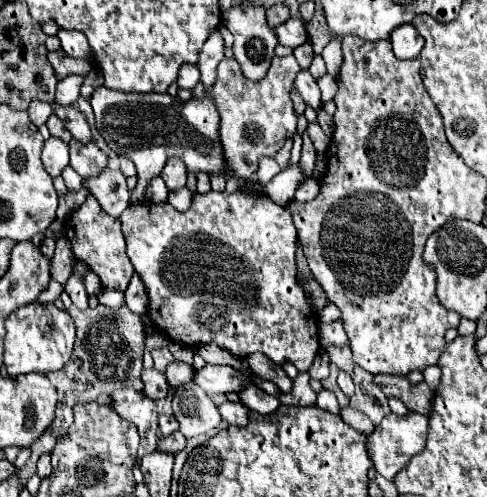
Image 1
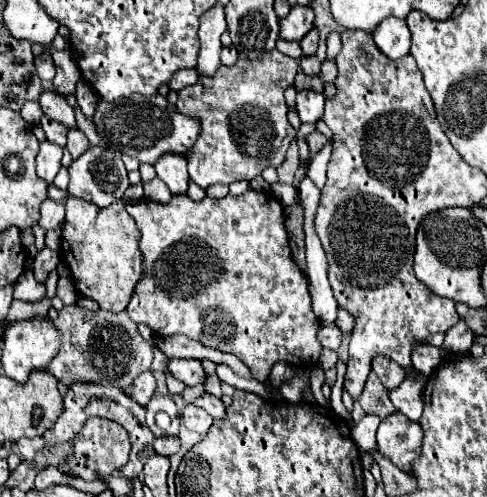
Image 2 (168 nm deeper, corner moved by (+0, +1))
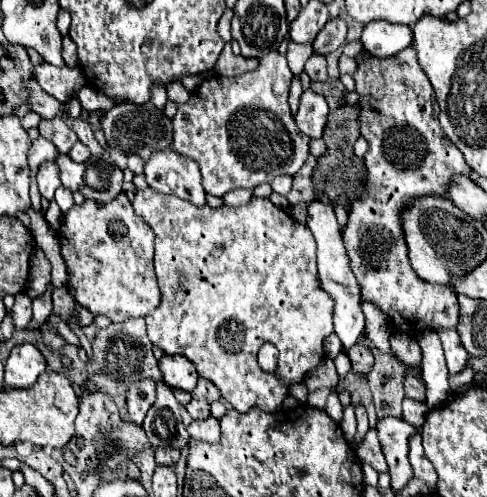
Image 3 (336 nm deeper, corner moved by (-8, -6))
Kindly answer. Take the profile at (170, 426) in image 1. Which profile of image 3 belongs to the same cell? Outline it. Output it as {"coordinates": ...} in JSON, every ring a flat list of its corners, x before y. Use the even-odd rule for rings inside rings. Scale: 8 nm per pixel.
{"coordinates":[[162,380,156,382,156,402,148,410,144,418,144,432,154,448,158,446,172,446,184,448,190,440,188,426,192,418,188,416,186,408,174,398,172,388,166,386]]}

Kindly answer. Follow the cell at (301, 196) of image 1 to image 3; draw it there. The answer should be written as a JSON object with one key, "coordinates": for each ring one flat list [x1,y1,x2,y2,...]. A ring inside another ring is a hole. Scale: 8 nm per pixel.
{"coordinates":[[310,202,308,204,308,228,314,234,314,240,318,244,320,286,322,286,324,292,328,292,336,300,334,332,338,334,344,348,348,350,352,344,356,344,358,336,364,332,364,312,362,312,362,306,360,306,360,284,352,274,348,254,346,254,346,248,344,248,344,242,342,242,342,232,338,228,332,204]]}

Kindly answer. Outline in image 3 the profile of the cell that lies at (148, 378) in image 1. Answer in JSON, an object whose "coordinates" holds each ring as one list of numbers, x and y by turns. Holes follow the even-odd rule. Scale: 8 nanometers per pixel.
{"coordinates":[[146,378,146,380,134,382,126,392,126,406,128,406,130,420,140,426,148,408,154,404,154,400,156,400,156,382,154,380]]}

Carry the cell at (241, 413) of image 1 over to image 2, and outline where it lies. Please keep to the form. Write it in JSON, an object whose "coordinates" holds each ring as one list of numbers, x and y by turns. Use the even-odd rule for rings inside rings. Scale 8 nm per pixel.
{"coordinates":[[210,393,204,395,204,397,198,397,194,401,194,405,200,405,202,409,206,409,214,419,224,419,226,417,226,407,224,407,222,399,218,399,218,397,210,395]]}

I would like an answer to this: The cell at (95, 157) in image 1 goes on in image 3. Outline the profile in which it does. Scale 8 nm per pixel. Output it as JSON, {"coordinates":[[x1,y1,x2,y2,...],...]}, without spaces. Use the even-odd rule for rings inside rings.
{"coordinates":[[76,142,74,144,74,148,70,150,70,154,68,154,74,162,86,162,88,158,90,158,90,150,82,144,82,142]]}

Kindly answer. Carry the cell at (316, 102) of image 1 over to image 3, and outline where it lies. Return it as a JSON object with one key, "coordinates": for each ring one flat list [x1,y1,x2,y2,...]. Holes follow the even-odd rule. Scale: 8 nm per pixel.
{"coordinates":[[304,90,300,96,300,106,294,116,296,126,300,132,304,132,310,138,322,138,322,132,328,124,328,104,322,94,316,94,314,90]]}

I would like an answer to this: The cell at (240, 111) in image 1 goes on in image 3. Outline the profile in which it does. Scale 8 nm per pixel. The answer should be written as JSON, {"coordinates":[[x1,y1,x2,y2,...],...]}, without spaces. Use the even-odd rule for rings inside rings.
{"coordinates":[[268,52,258,70,232,78,208,76,190,100,178,106,172,118,172,150,200,164,208,194,222,198,236,188,254,188,282,174,294,176,302,168,310,154,310,138,296,128,288,106,292,76,286,56]]}

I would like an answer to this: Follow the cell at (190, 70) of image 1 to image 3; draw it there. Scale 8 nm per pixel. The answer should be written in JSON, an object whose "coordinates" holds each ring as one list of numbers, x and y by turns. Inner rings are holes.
{"coordinates":[[180,82,168,84,168,100,176,102,176,104,184,104,184,102,188,102,188,96,190,96,190,92]]}

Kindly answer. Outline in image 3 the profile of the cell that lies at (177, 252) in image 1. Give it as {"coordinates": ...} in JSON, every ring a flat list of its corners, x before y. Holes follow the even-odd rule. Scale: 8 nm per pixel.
{"coordinates":[[146,188,142,192,136,192,134,198,134,210,138,216,142,216,154,230,156,234,156,252,154,252,154,268,156,268,156,276,158,276,158,286,160,286,160,304,154,312,150,312,146,316,146,326,148,326,148,338,152,344,160,346,166,354,184,354,188,360,192,360,192,364,196,366,198,374,206,380,210,380,220,392,222,396,232,404,232,408,240,414,246,414,250,408,260,408,262,412,278,412,282,408,284,398,288,396,288,388,292,384,300,384,306,376,308,370,312,370,314,366,320,364,320,360,324,358,324,350,322,350,322,342,328,334,334,332,332,328,332,312,334,312,334,300,330,298,330,294,326,294,320,284,318,284,318,272,316,272,316,242,312,232,308,232,308,228,304,224,294,222,284,210,276,208,270,200,264,198,252,198,250,204,246,206,222,206,222,208,196,208,194,204,188,204,186,200,180,200,176,196,168,196,168,194,160,194,154,192,152,188],[264,342,272,342,280,356,278,356,278,368,274,374,264,372,258,362,256,362,256,354,260,350,260,346]]}

